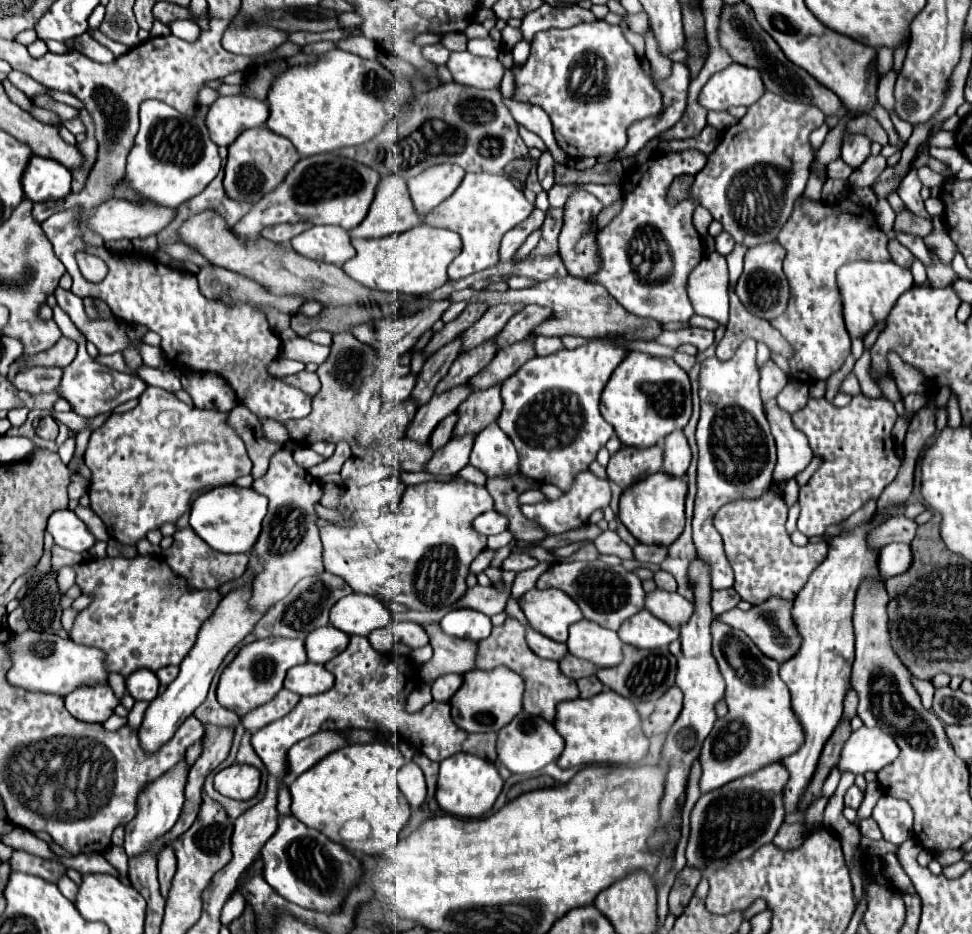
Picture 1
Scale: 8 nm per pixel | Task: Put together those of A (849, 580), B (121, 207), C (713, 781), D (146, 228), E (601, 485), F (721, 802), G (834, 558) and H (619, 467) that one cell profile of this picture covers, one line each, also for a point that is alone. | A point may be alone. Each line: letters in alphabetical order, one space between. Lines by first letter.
A G
B D
C
E
F
H

